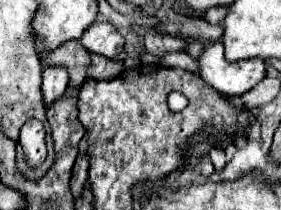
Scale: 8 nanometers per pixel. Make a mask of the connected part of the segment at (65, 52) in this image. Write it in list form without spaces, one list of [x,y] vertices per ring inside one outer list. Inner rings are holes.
[[[77,40],[65,42],[63,46],[59,46],[53,52],[43,52],[43,58],[47,58],[55,66],[67,68],[67,72],[71,76],[69,86],[71,84],[77,86],[77,84],[83,84],[87,80],[87,68],[91,62],[91,54]]]

